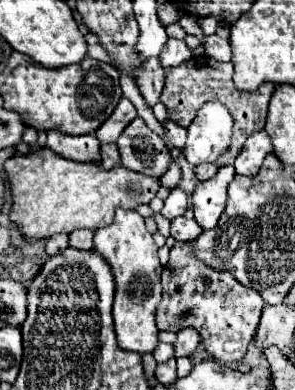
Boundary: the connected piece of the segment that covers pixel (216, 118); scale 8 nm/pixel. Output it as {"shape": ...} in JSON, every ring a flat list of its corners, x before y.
{"shape":[[208,101,188,127,184,155,192,165,216,163,230,147,234,119,220,101]]}

